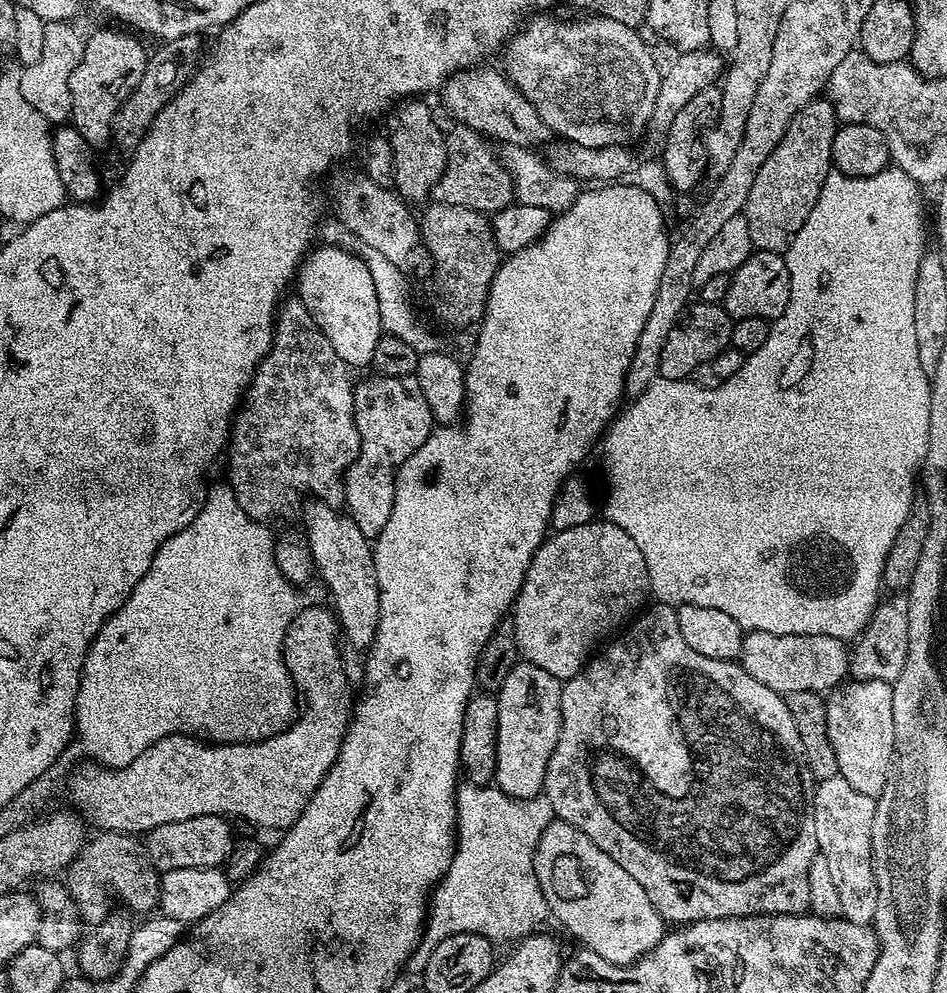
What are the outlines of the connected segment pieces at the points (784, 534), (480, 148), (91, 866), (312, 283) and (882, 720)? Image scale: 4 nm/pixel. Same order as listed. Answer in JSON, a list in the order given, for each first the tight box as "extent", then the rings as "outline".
[{"extent":[604,166,928,642],"outline":[[[889,166],[876,174],[869,176],[847,176],[845,172],[833,170],[829,172],[826,182],[820,191],[818,202],[814,202],[814,210],[810,210],[810,218],[806,218],[803,230],[792,239],[788,251],[783,253],[786,266],[790,270],[790,302],[786,310],[776,320],[771,321],[772,329],[770,338],[758,350],[747,353],[747,360],[740,370],[733,377],[723,379],[721,384],[714,389],[707,388],[696,383],[691,378],[683,380],[671,380],[665,376],[658,375],[646,386],[640,396],[631,401],[628,409],[617,415],[606,433],[604,444],[604,468],[608,471],[608,513],[607,519],[618,525],[634,543],[638,550],[642,550],[642,558],[646,558],[646,570],[648,571],[648,586],[653,597],[661,604],[679,606],[682,604],[693,604],[694,606],[707,606],[716,604],[714,610],[722,610],[722,614],[732,612],[730,618],[738,622],[745,630],[758,632],[769,632],[770,634],[798,634],[799,636],[829,636],[838,638],[845,642],[855,641],[856,637],[864,631],[870,622],[877,604],[880,602],[875,598],[876,581],[880,572],[881,560],[888,551],[892,535],[896,532],[897,525],[904,518],[907,512],[909,485],[912,479],[912,468],[921,458],[924,452],[925,433],[928,423],[928,388],[925,388],[924,376],[921,375],[920,364],[917,364],[916,340],[913,336],[912,315],[914,314],[914,286],[918,278],[918,270],[922,258],[926,255],[924,248],[924,208],[920,205],[921,185],[917,184],[907,172],[898,167]]]},{"extent":[432,130,515,214],"outline":[[[456,130],[450,136],[450,164],[446,170],[446,178],[432,187],[432,195],[438,196],[438,204],[466,206],[476,212],[495,214],[513,203],[515,191],[510,187],[498,164],[494,162],[490,150],[470,132],[470,130]]]},{"extent":[66,832,160,926],"outline":[[[100,832],[96,837],[89,839],[84,847],[80,849],[66,869],[66,887],[72,896],[72,901],[76,903],[76,910],[80,913],[89,925],[95,926],[104,920],[109,913],[113,911],[112,899],[117,896],[124,900],[123,907],[136,912],[151,913],[160,903],[160,876],[151,860],[148,859],[148,853],[145,845],[140,844],[135,835],[127,832]]]},{"extent":[294,246,382,370],"outline":[[[335,246],[313,247],[300,266],[294,281],[294,292],[302,306],[313,316],[322,334],[334,346],[342,362],[352,370],[371,365],[382,329],[378,293],[370,270],[360,254]]]},{"extent":[824,679,894,798],"outline":[[[849,679],[840,685],[839,688],[832,689],[827,693],[824,705],[826,706],[826,734],[830,738],[830,746],[834,746],[834,758],[838,758],[838,774],[842,778],[846,778],[846,782],[850,782],[850,786],[854,786],[854,790],[858,790],[862,794],[873,798],[882,794],[884,783],[888,777],[888,773],[892,771],[892,751],[894,750],[894,702],[892,701],[892,685],[886,680],[854,680]]]}]

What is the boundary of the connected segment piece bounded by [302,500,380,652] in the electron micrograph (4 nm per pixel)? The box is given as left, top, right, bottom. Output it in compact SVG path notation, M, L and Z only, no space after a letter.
M317 500L310 503L305 505L302 512L306 530L304 540L309 556L332 594L333 611L345 641L349 641L354 649L365 651L376 637L377 618L380 616L380 591L374 567L373 545L347 513Z

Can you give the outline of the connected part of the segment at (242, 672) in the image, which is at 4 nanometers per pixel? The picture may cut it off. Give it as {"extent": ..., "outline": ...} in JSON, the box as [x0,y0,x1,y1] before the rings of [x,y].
{"extent":[74,483,302,768],"outline":[[[227,483],[209,487],[208,496],[204,499],[202,510],[186,530],[180,530],[174,534],[158,550],[154,556],[154,562],[150,562],[150,570],[134,586],[130,598],[121,606],[113,616],[98,630],[94,642],[84,659],[84,665],[80,671],[80,685],[76,695],[76,711],[74,713],[74,732],[78,737],[78,744],[84,747],[85,757],[99,762],[106,768],[124,768],[134,758],[138,758],[146,752],[150,746],[154,746],[162,738],[167,736],[186,735],[199,738],[205,742],[211,741],[220,734],[222,738],[232,738],[245,729],[256,734],[255,737],[265,738],[276,735],[292,723],[298,712],[296,700],[298,694],[293,688],[292,675],[288,667],[284,665],[284,640],[288,637],[288,628],[292,621],[300,615],[302,603],[296,593],[297,585],[289,580],[280,570],[276,560],[276,548],[272,544],[272,532],[267,523],[253,520],[242,506],[238,504],[234,490]]]}

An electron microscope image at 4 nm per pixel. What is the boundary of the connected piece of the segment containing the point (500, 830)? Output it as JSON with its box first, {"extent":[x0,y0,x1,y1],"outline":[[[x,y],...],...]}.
{"extent":[406,782,555,976],"outline":[[[467,782],[461,783],[457,787],[456,792],[456,852],[452,859],[451,866],[447,868],[446,874],[439,881],[436,887],[433,888],[433,893],[430,897],[430,903],[426,914],[426,925],[424,931],[421,933],[420,943],[417,944],[415,951],[408,956],[408,962],[406,965],[407,971],[414,973],[414,976],[421,975],[421,972],[430,958],[434,948],[448,939],[448,934],[452,932],[460,932],[460,930],[480,930],[480,935],[486,932],[486,938],[492,942],[498,942],[502,940],[504,942],[508,940],[514,940],[513,942],[524,939],[524,937],[535,933],[537,928],[544,920],[547,921],[549,917],[548,903],[545,900],[545,896],[542,894],[541,887],[537,884],[537,875],[534,874],[533,855],[536,852],[537,840],[542,833],[545,832],[546,826],[548,826],[555,819],[553,814],[553,806],[550,804],[550,800],[541,792],[537,796],[533,796],[530,799],[518,799],[515,796],[510,796],[502,791],[500,788],[489,785],[476,785]]]}

